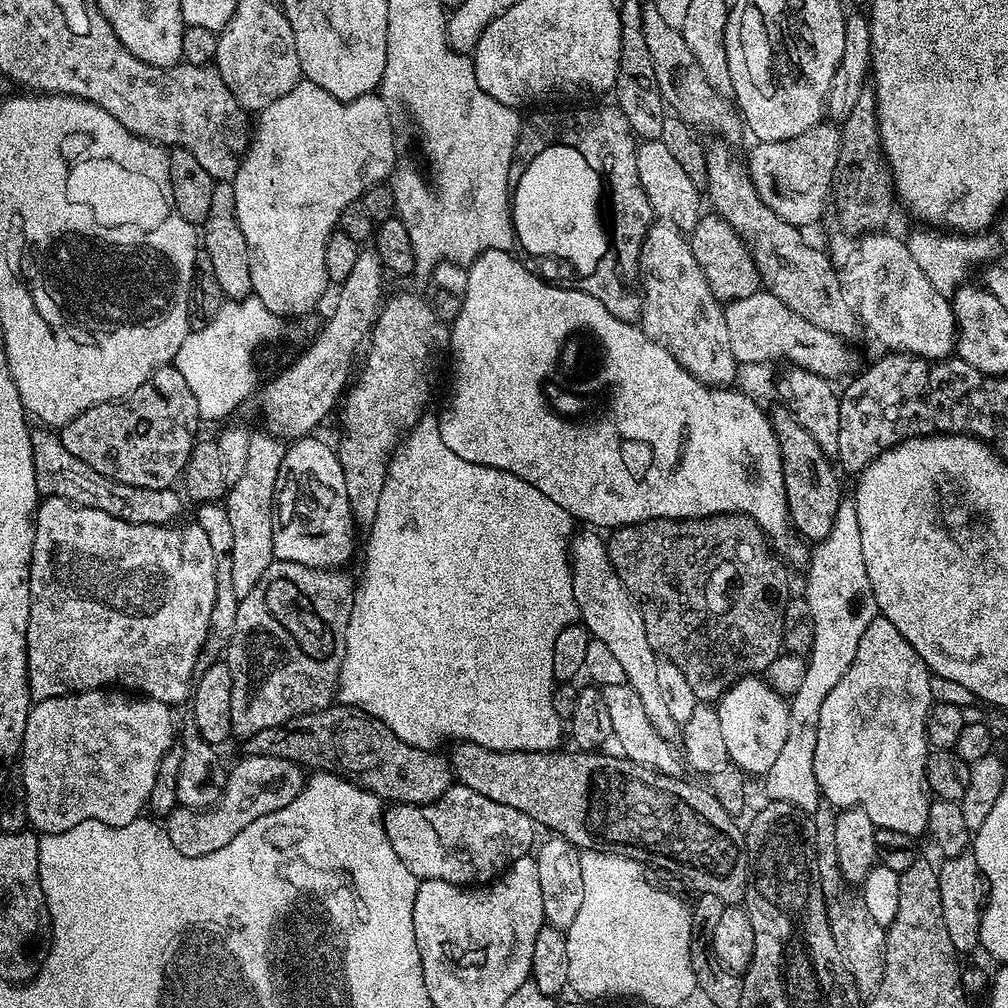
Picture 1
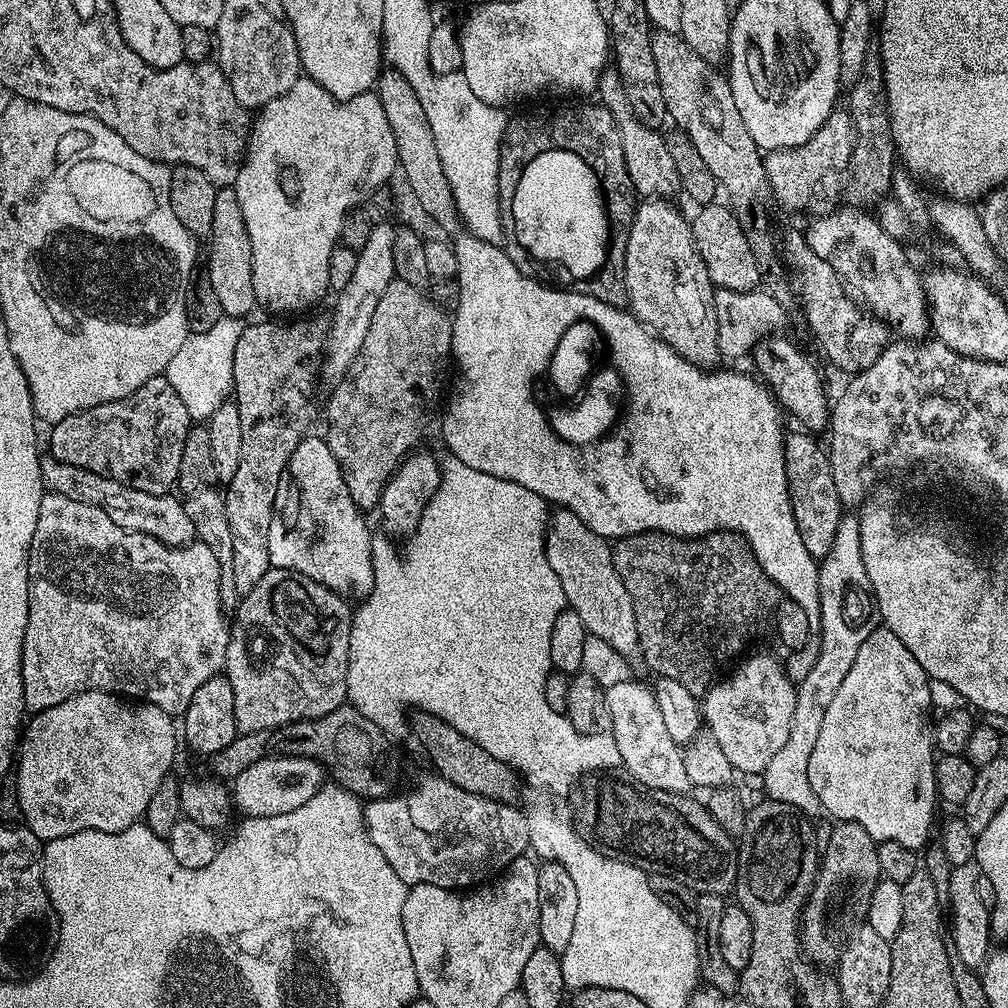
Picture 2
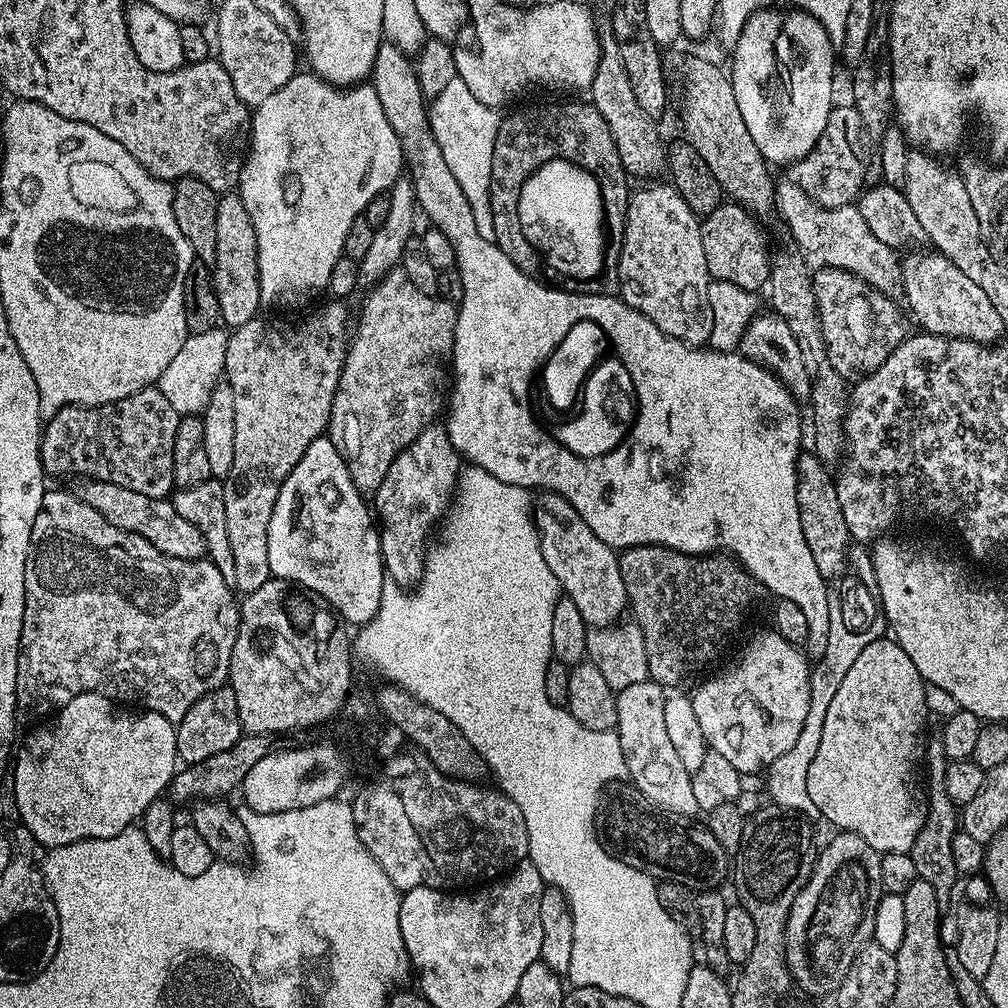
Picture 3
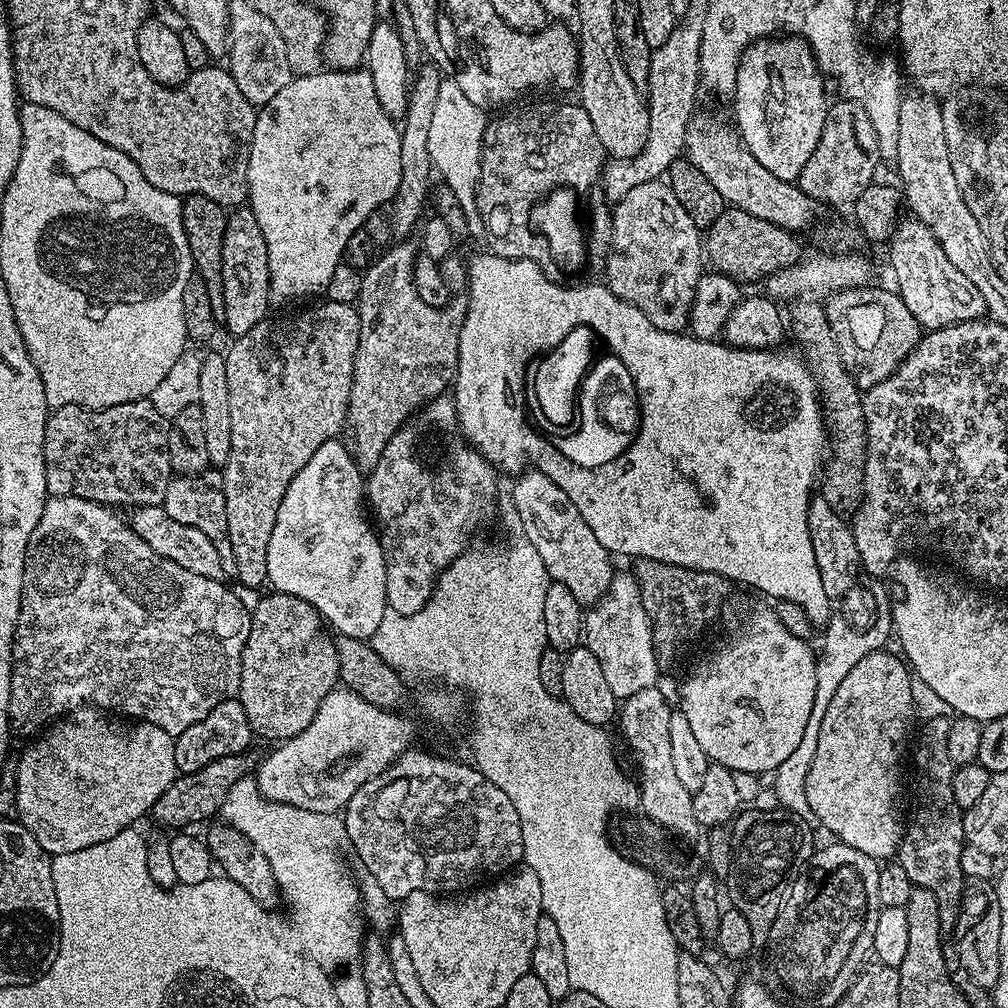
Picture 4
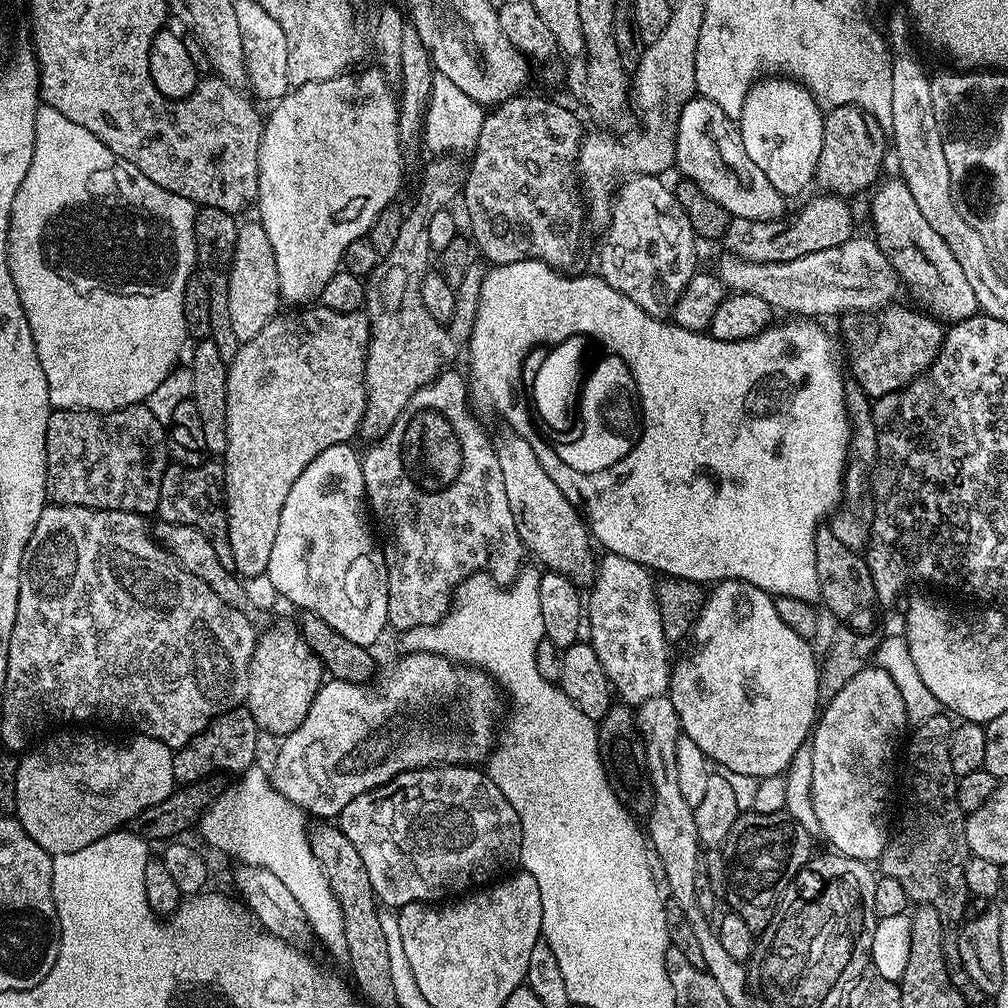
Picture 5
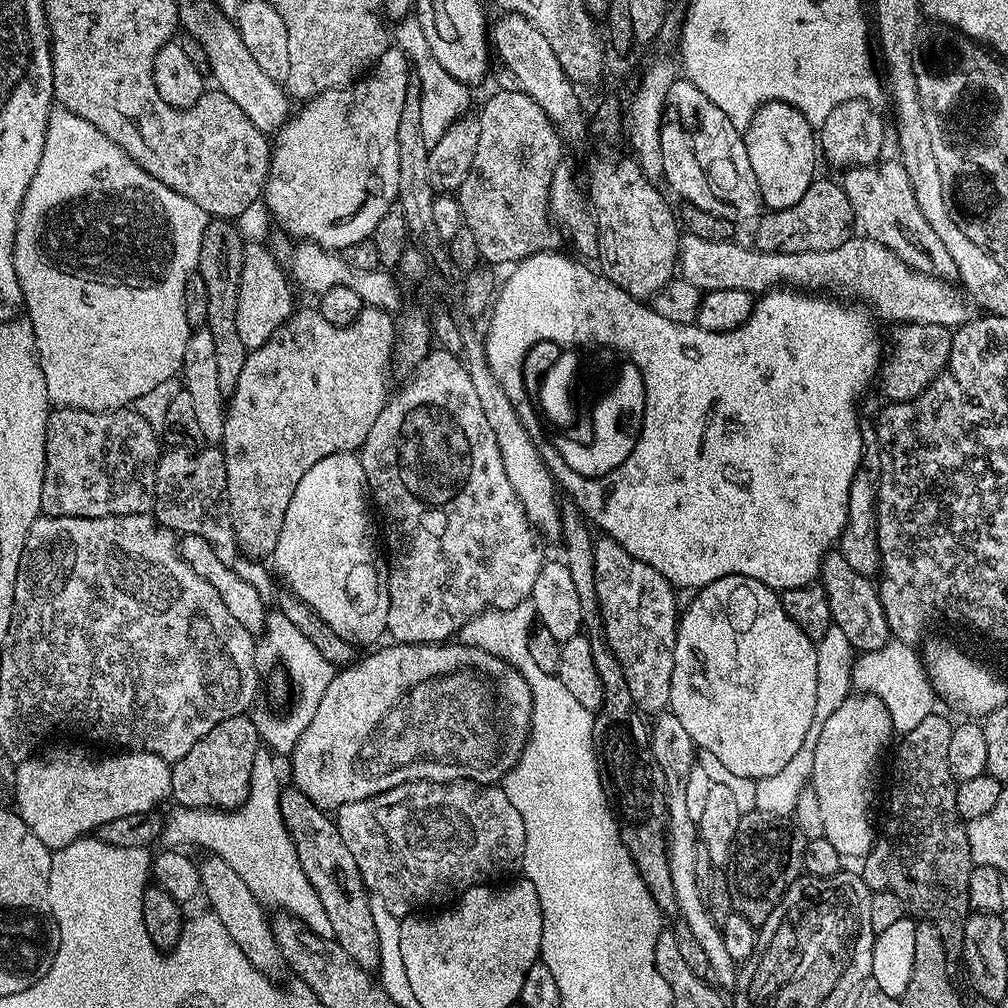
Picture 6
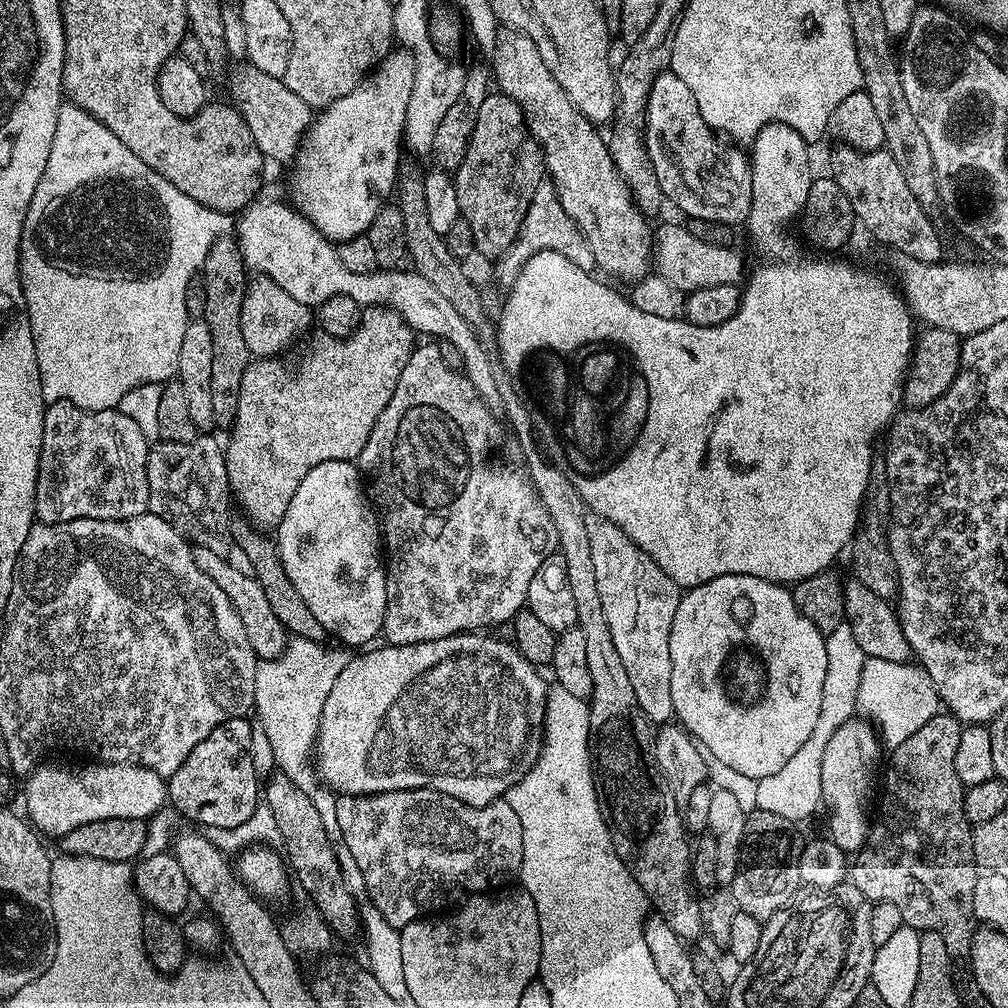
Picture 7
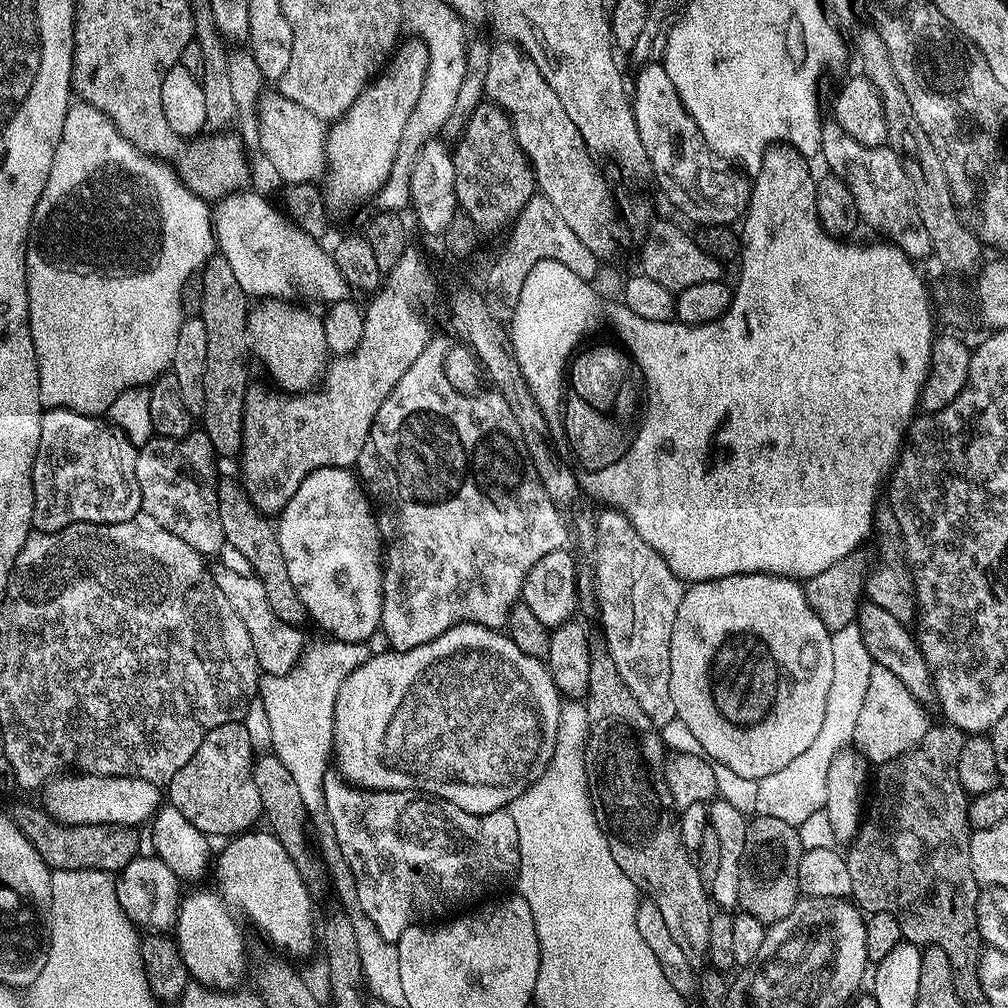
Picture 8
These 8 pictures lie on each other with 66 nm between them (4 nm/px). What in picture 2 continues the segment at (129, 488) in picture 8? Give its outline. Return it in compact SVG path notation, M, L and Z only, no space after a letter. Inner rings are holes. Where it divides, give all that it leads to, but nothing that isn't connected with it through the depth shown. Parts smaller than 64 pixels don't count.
M161 374L138 386L138 390L134 390L134 394L126 398L93 408L83 408L80 412L62 418L51 425L52 437L48 444L52 447L49 448L50 454L70 466L85 468L108 480L117 480L131 488L146 490L146 494L166 496L177 487L178 470L182 466L182 446L186 442L188 429L193 424L182 398L178 398L178 390L170 386L167 375Z

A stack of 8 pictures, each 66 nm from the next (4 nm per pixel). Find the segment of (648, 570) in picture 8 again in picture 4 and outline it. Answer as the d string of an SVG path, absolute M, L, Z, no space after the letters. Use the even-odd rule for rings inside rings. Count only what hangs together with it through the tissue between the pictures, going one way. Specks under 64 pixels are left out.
M613 575L604 597L585 611L582 644L594 658L598 658L598 666L602 666L602 674L610 690L614 690L617 701L638 694L638 690L657 687L656 679L662 664L656 658L650 618L646 606L642 606L642 594L635 575Z

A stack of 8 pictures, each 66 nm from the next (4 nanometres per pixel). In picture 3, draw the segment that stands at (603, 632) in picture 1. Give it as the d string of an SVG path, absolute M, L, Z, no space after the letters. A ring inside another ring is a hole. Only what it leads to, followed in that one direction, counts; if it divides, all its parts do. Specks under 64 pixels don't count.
M541 491L535 497L534 519L540 536L542 558L546 558L550 574L558 578L561 593L578 606L578 614L582 614L585 624L593 628L615 625L623 612L625 615L628 605L617 549L602 542L602 538L598 538L598 534L582 522L582 514L578 514L578 510L574 510L574 506L570 506L570 502L557 492Z

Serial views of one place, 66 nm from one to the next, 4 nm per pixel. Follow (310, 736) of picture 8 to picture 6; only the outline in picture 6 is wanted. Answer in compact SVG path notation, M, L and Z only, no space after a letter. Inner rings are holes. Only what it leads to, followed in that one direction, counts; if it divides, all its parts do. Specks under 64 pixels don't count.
M278 608L271 609L265 613L264 627L255 639L255 666L259 671L273 671L278 665L278 660L283 660L283 669L287 679L293 688L293 696L288 712L274 714L270 709L255 705L250 712L255 729L258 730L261 741L277 755L291 755L298 738L305 732L310 721L314 718L318 705L322 702L322 696L326 692L330 682L336 673L333 664L327 662L326 658L297 629L288 621L287 617Z

